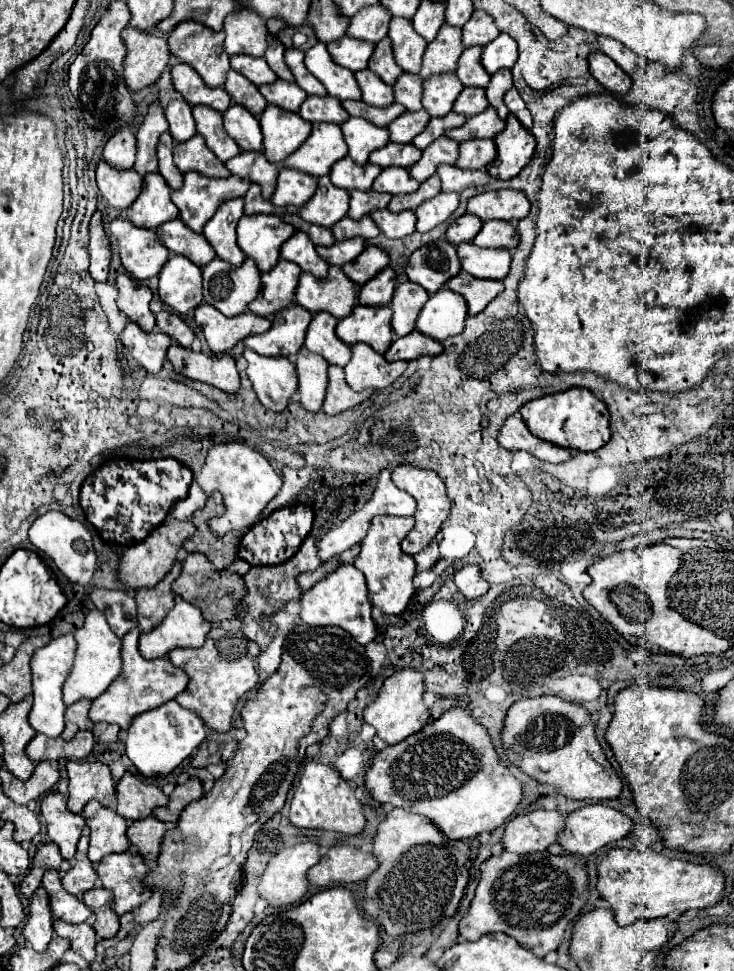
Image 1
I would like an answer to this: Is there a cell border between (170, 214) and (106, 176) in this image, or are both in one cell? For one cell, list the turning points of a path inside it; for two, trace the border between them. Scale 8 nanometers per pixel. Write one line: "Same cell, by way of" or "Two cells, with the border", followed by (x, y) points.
Two cells, with the border (124, 213), (140, 195), (140, 192), (143, 188), (143, 177)

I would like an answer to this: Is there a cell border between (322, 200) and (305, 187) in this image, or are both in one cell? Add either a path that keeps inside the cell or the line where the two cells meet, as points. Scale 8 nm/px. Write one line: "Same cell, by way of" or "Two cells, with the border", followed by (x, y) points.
Two cells, with the border (298, 210), (304, 204), (307, 204), (316, 193), (317, 179)

